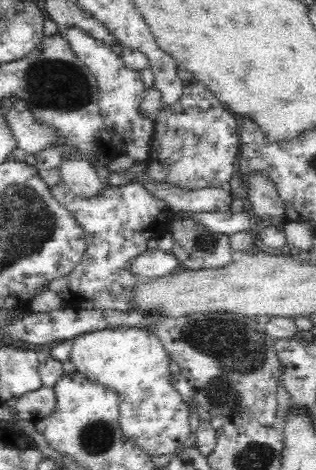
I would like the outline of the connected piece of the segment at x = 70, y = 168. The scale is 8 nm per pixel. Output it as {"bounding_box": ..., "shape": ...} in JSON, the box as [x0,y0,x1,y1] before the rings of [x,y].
{"bounding_box":[61,160,103,198],"shape":[[[77,160],[65,162],[61,166],[61,177],[75,196],[95,198],[103,188],[95,166],[88,162]]]}

